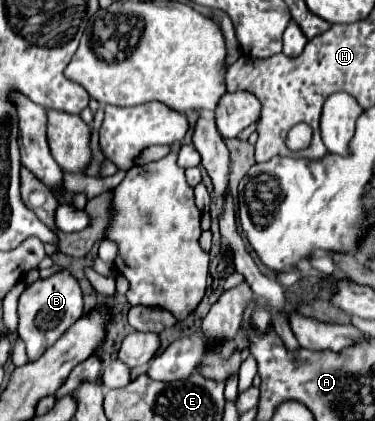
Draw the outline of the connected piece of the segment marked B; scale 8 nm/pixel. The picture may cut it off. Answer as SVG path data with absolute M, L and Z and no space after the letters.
M60 270L46 280L36 280L28 284L18 300L18 336L26 344L28 360L36 360L38 356L42 356L44 350L50 348L82 314L82 292L78 280L68 270Z

